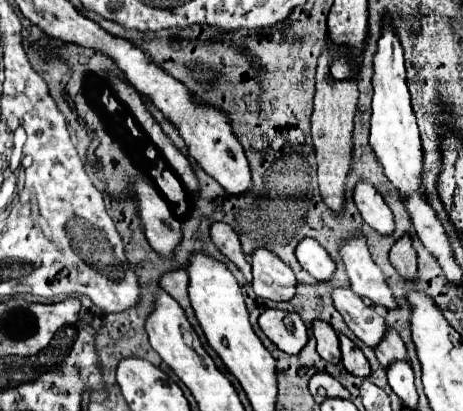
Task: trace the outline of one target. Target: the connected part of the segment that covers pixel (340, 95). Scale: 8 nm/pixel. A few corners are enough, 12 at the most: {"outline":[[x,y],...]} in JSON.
{"outline":[[319,55],[311,139],[319,191],[335,213],[351,165],[357,81],[333,81]]}

